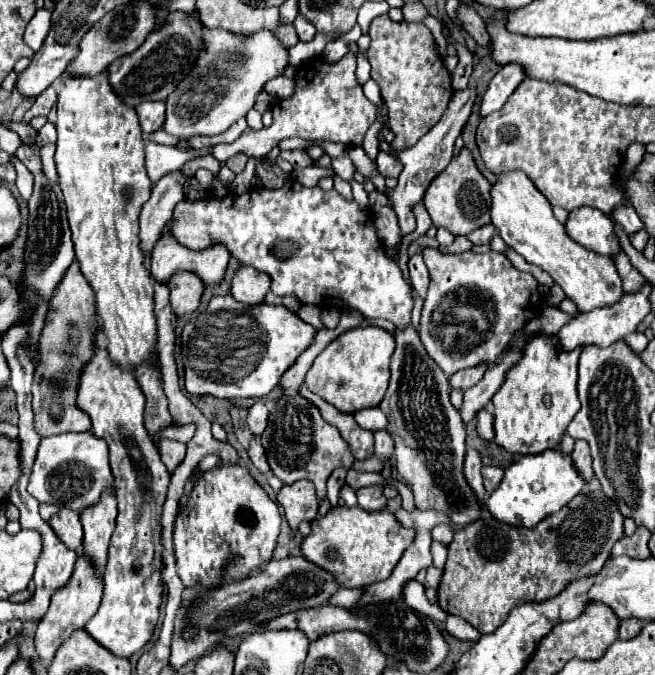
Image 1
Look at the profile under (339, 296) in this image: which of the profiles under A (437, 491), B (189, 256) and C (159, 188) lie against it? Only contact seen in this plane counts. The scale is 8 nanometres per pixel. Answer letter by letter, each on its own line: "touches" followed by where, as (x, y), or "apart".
A: touches (404, 328)
B: touches (196, 250)
C: touches (173, 209)

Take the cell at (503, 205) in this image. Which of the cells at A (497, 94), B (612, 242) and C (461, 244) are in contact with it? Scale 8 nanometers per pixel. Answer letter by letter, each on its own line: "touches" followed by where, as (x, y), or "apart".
A: apart
B: touches (585, 246)
C: apart

